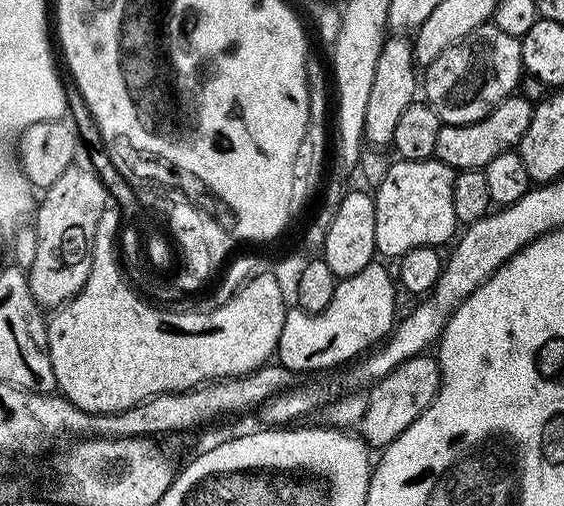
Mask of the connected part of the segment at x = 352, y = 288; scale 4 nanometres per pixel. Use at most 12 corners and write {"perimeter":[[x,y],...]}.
{"perimeter":[[381,263],[341,277],[324,310],[291,307],[277,363],[334,368],[385,341],[396,280]]}

